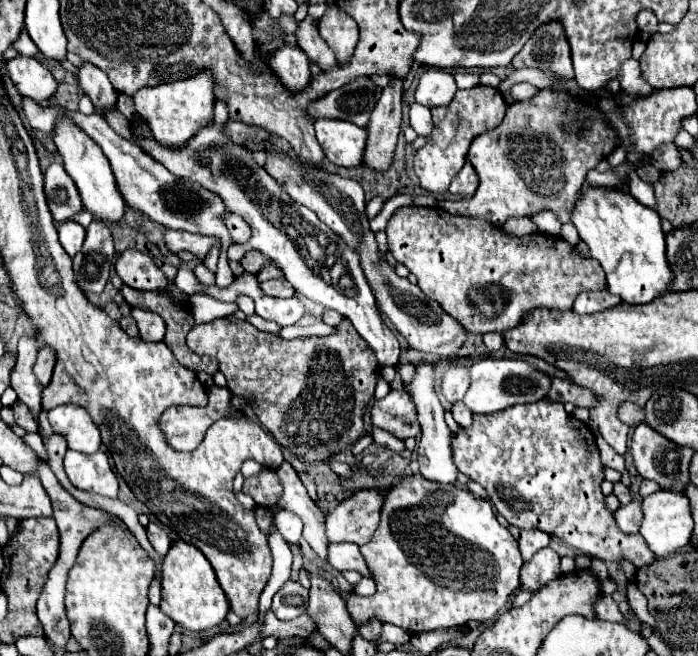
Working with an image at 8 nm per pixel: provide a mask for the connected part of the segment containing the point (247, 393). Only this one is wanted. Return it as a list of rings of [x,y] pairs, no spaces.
[[[226,316],[212,320],[210,324],[194,326],[186,336],[186,344],[196,354],[218,360],[218,370],[226,376],[228,390],[234,396],[248,398],[260,424],[278,440],[278,444],[290,446],[292,454],[304,464],[322,464],[340,450],[350,448],[362,436],[362,414],[370,396],[374,394],[378,364],[374,352],[358,336],[354,326],[346,318],[332,336],[282,340],[276,334],[256,330],[246,320]]]

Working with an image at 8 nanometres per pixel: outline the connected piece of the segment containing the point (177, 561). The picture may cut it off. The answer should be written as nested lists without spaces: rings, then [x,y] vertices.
[[[180,540],[180,542],[172,544],[168,554],[164,556],[160,610],[166,616],[170,616],[176,624],[180,624],[182,628],[186,628],[190,632],[210,630],[226,618],[226,614],[230,610],[230,602],[228,602],[224,590],[220,588],[210,562],[204,558],[204,554],[196,546]]]

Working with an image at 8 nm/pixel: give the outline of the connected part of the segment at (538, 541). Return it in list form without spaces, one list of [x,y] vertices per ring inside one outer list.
[[[508,526],[508,530],[516,538],[516,542],[520,544],[520,552],[522,552],[524,562],[528,562],[540,548],[546,548],[550,542],[550,534],[546,534],[542,530],[520,530],[516,526]]]

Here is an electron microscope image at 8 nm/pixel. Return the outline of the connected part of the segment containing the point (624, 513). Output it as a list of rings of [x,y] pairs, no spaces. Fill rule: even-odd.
[[[640,500],[630,502],[630,504],[626,504],[626,506],[620,506],[620,508],[614,512],[614,518],[616,518],[618,528],[620,528],[624,534],[636,534],[638,528],[640,528],[640,522],[642,522]]]

